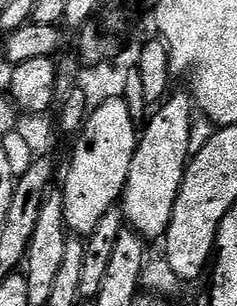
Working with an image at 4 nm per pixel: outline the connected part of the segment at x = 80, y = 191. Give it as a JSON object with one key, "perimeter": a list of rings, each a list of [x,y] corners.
{"perimeter":[[[110,99],[89,112],[88,122],[75,138],[72,162],[62,187],[65,223],[73,234],[91,235],[98,223],[102,223],[102,217],[121,204],[137,140],[138,123],[131,117],[123,99]]]}

